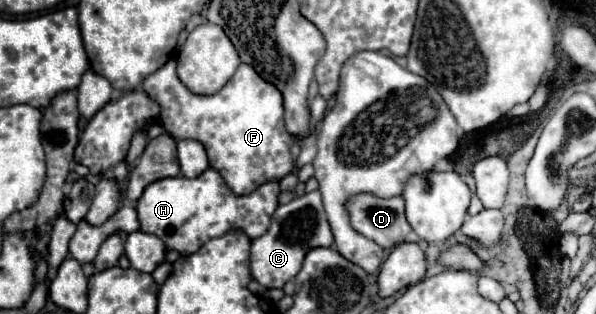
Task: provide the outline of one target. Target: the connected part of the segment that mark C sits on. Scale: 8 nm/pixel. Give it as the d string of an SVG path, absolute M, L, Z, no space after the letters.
M319 191L305 193L301 197L295 197L287 205L279 205L277 211L273 213L269 231L265 235L253 239L251 275L265 289L283 289L283 285L301 271L301 261L305 259L305 253L309 249L331 247L333 243L335 243L333 233L331 233L327 217L325 217Z

